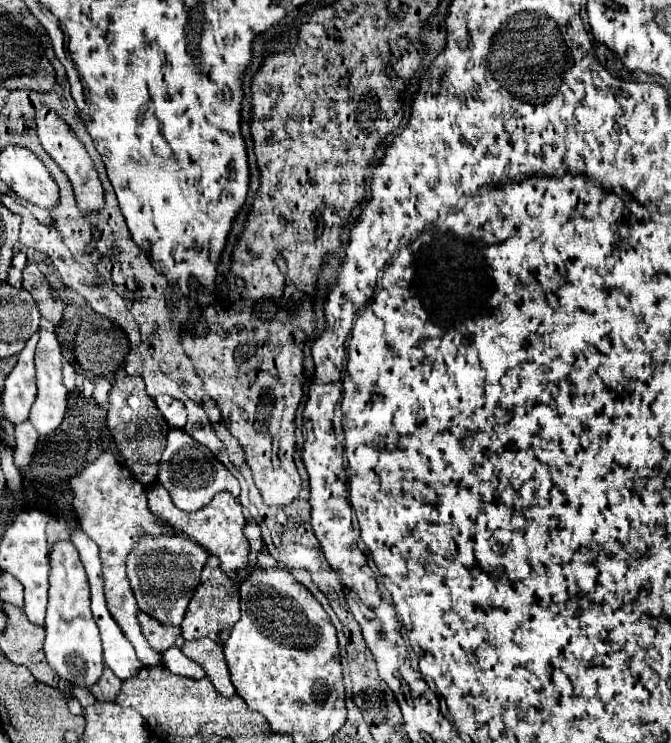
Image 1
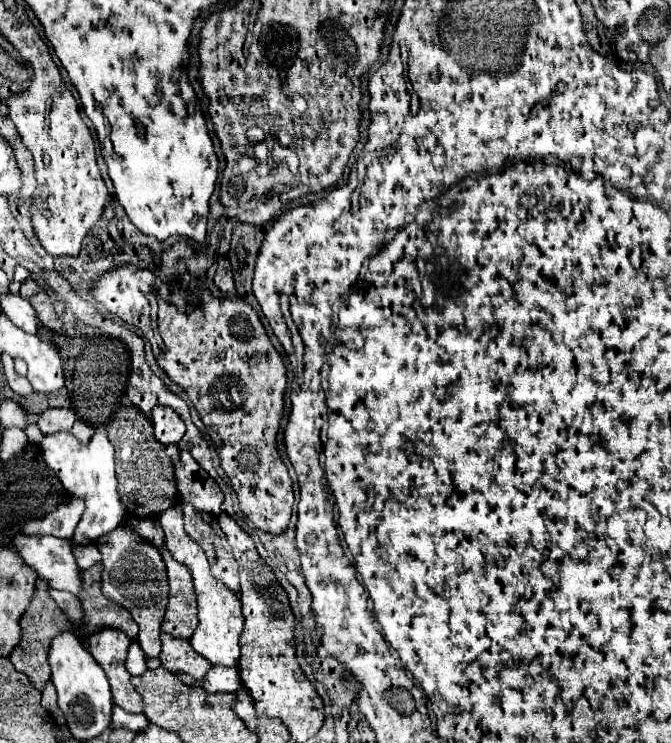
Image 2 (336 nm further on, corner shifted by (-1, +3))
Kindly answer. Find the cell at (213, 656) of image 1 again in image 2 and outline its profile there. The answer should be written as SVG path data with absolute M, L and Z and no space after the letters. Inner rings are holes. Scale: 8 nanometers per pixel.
M162 633L160 641L162 641L160 661L168 671L174 671L174 673L182 671L194 677L196 681L204 681L208 669L212 667L208 659L202 659L202 655L192 651L192 645L186 639L176 639L168 633Z

